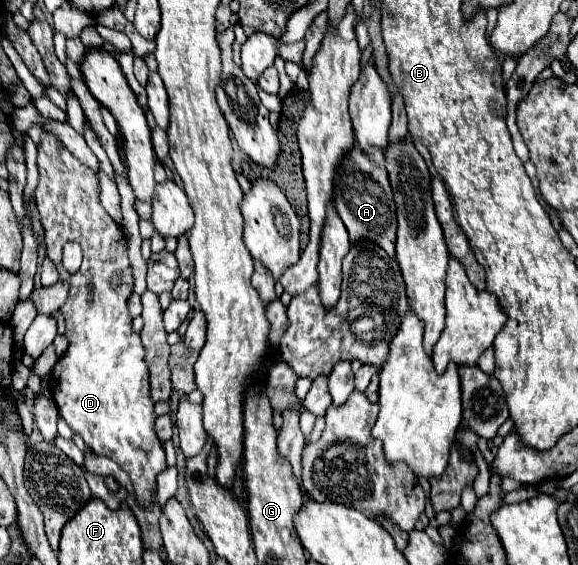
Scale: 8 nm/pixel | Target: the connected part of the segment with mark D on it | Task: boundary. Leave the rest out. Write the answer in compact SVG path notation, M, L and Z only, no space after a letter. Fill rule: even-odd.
M43 133L39 143L39 155L37 155L37 167L39 167L39 185L35 189L35 201L41 215L41 223L45 229L45 243L47 243L47 257L57 265L59 279L67 281L71 291L67 297L67 303L61 307L61 313L65 315L67 323L67 339L69 347L65 355L57 361L49 385L53 391L53 399L67 421L67 425L79 433L87 447L91 447L97 455L107 455L113 459L123 471L129 473L133 489L141 507L149 507L152 503L152 492L156 485L157 473L167 469L165 461L165 449L161 439L155 431L155 403L151 399L149 391L149 373L145 363L145 349L141 345L139 333L133 333L131 329L131 317L127 311L127 301L133 293L133 277L131 277L131 265L127 259L127 247L121 227L107 215L107 211L97 201L97 175L87 165L79 163L51 133ZM67 241L77 241L83 249L83 263L81 269L73 275L67 273L67 269L61 263L61 251ZM121 275L121 283L113 287L111 277ZM89 283L93 285L93 303L87 301L89 295Z

